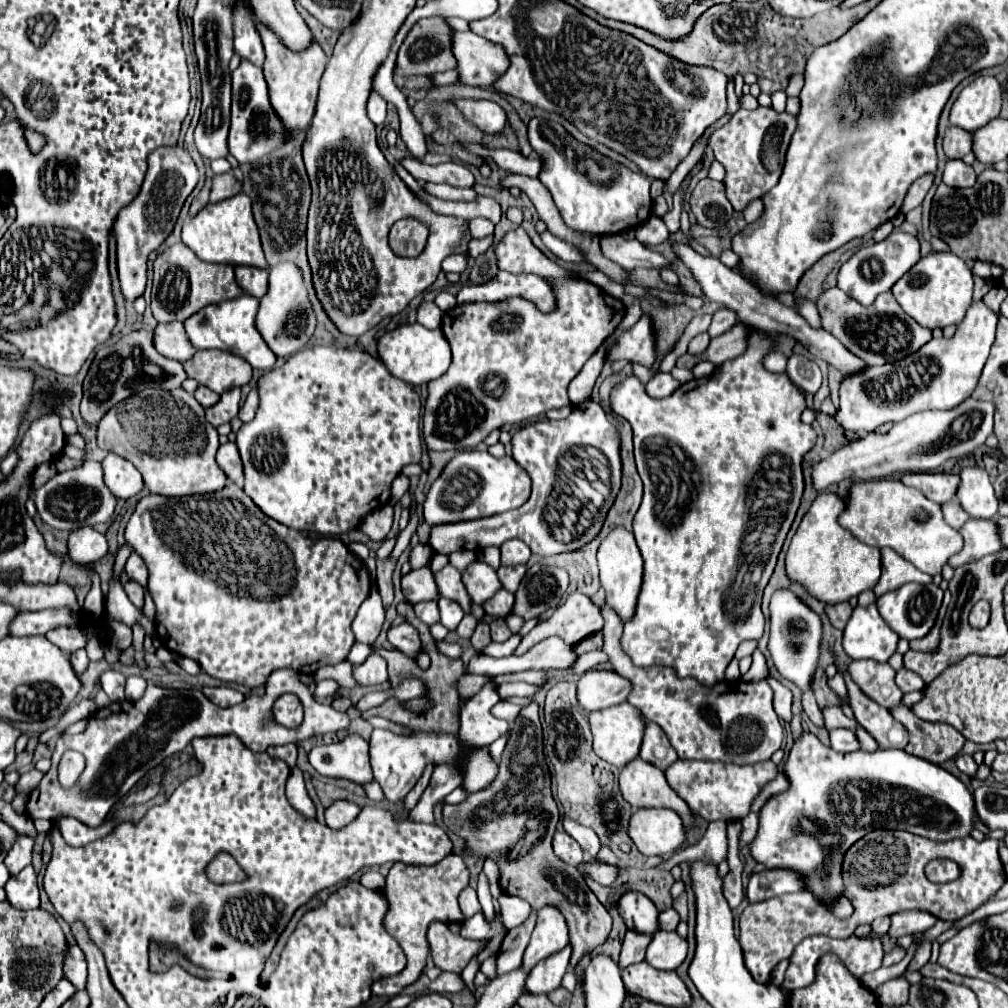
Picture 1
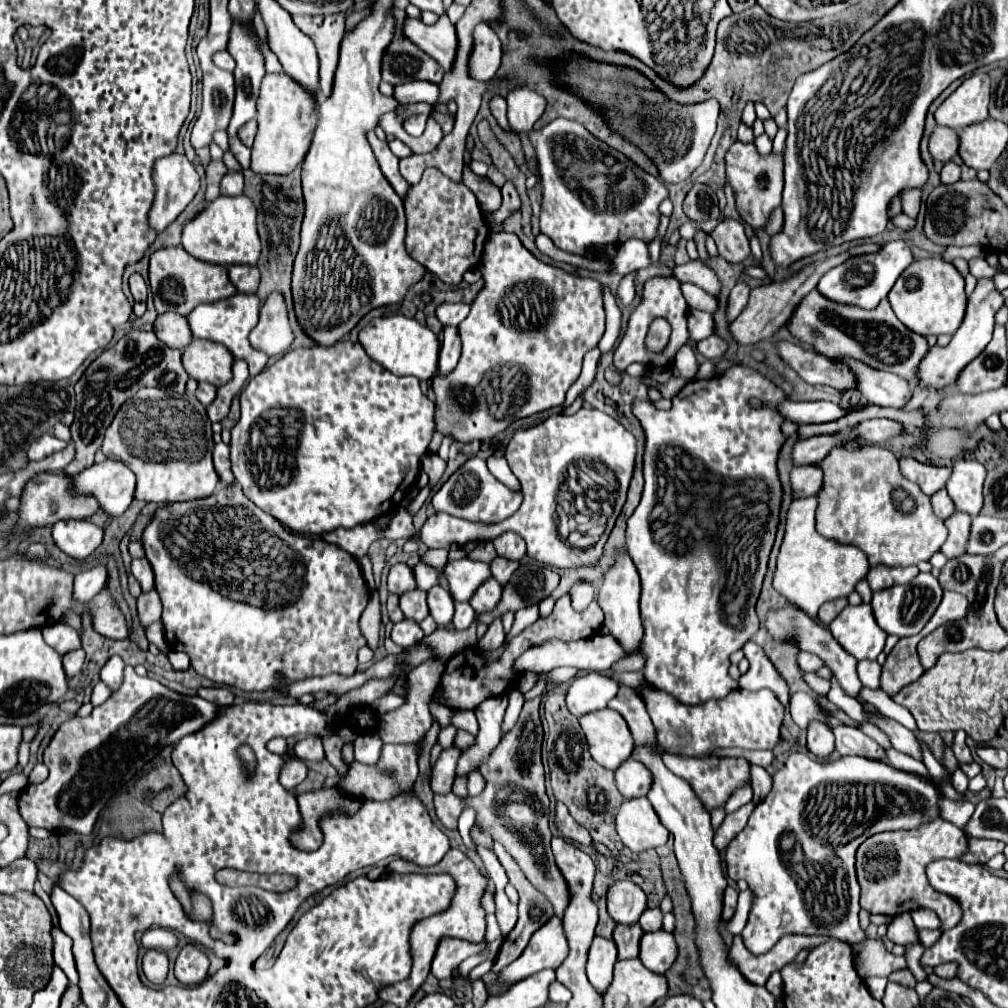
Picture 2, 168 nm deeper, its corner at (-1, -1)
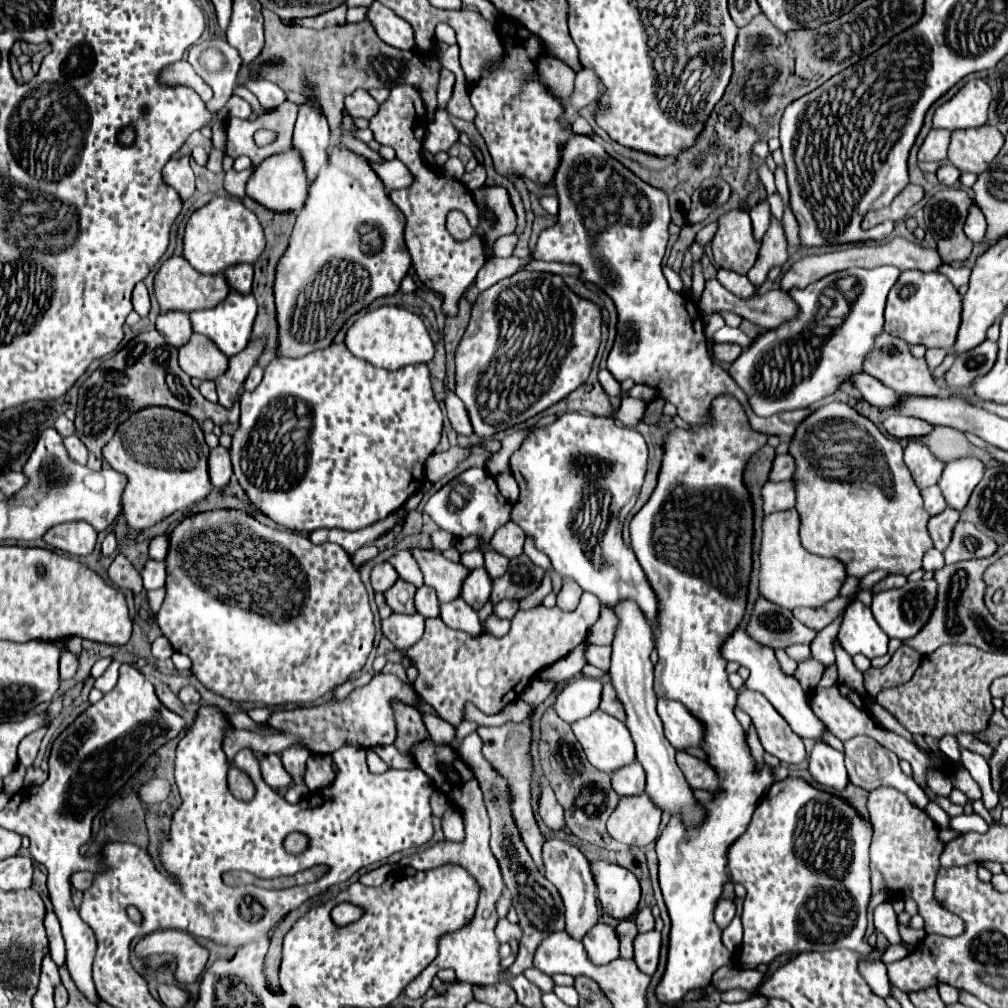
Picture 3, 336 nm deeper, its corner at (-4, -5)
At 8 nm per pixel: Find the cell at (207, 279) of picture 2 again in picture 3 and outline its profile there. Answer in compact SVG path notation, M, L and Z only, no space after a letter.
M172 256L164 260L164 264L154 276L154 296L162 312L168 312L168 310L194 312L202 308L212 308L218 302L222 302L228 296L228 292L230 292L230 286L222 274L202 274L194 270L194 266L184 256Z

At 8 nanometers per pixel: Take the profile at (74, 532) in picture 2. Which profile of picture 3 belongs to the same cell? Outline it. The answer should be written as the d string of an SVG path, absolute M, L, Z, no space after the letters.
M86 522L58 524L44 534L44 540L50 546L74 556L88 556L96 546L96 538L98 532Z

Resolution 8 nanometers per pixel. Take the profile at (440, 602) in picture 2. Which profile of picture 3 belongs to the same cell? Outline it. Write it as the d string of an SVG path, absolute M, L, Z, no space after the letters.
M422 586L416 592L416 610L424 618L438 618L440 616L440 600L436 596L436 590L430 586Z

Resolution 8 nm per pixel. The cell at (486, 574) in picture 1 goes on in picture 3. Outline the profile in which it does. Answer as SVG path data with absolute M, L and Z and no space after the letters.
M412 550L412 556L416 556L416 562L424 572L424 584L438 592L442 604L460 596L470 568L466 568L462 562L452 562L434 550Z

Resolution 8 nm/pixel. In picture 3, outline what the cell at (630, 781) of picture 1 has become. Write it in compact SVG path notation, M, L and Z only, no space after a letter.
M632 762L612 774L612 788L620 796L636 796L646 788L646 776L638 762Z

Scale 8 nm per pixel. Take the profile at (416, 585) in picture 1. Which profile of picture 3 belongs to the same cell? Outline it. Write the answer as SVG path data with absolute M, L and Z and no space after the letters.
M390 562L378 564L372 570L372 588L374 588L374 592L386 592L396 584L398 578L400 576L396 574L396 568Z

